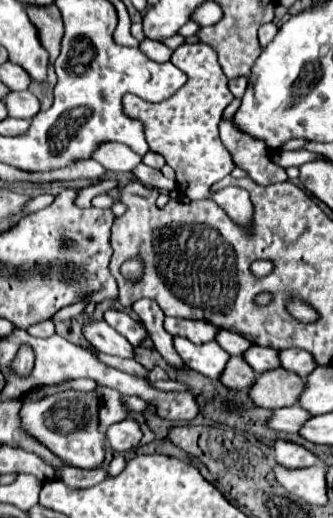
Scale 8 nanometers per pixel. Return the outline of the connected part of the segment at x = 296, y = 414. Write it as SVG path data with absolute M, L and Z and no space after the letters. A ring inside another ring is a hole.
M292 405L292 407L284 407L284 409L276 409L266 425L274 431L282 431L282 433L298 433L298 429L304 425L304 421L310 417L310 413L306 413L300 405Z

